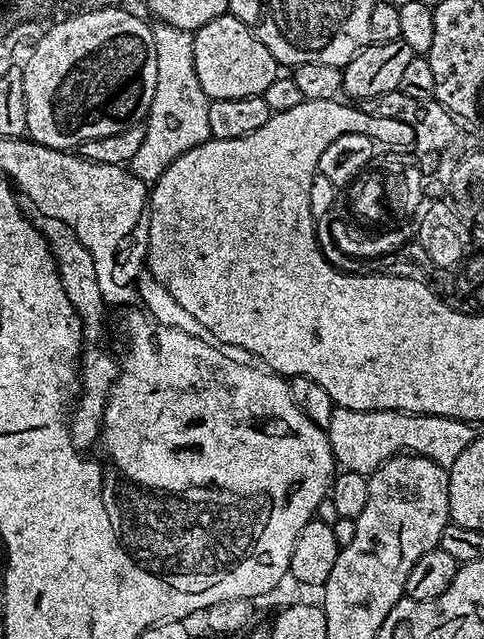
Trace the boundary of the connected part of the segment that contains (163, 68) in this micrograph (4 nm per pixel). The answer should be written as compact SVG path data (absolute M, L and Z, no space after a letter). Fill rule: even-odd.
M160 23L152 26L155 43L157 74L155 75L155 99L151 99L149 116L143 124L145 134L135 159L128 163L140 181L152 183L187 151L210 140L207 127L207 107L211 98L199 87L199 75L195 75L195 55L193 54L193 33L188 29L171 27Z

